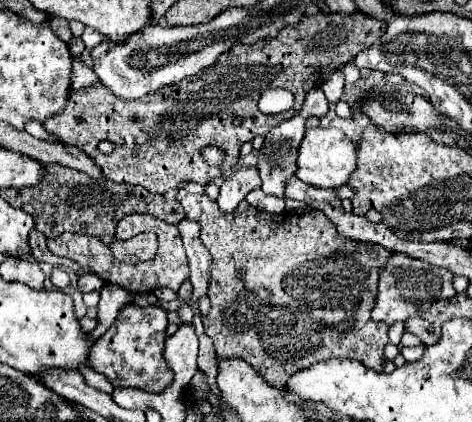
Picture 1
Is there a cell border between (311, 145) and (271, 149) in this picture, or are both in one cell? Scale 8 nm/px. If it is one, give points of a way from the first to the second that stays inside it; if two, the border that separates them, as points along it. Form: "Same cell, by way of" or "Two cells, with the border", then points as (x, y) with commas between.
Two cells, with the border (296, 177), (298, 169), (298, 150), (300, 149), (302, 140), (305, 136), (305, 129)

